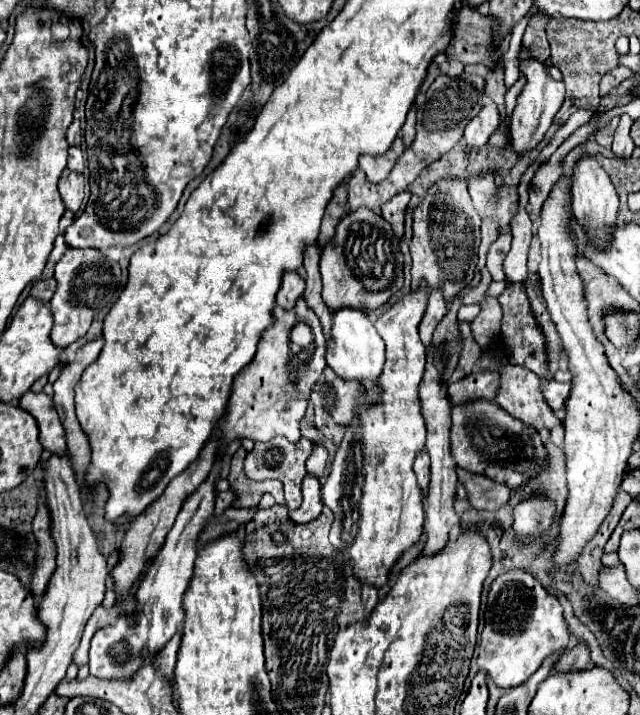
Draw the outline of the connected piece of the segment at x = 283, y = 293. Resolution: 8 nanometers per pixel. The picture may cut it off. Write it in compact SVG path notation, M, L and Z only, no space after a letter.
M286 273L282 279L282 287L276 295L276 305L280 305L282 309L292 309L296 301L302 297L304 287L306 283L298 273Z

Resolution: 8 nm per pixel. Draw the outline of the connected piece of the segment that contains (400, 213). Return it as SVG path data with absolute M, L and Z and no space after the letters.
M404 191L382 205L382 217L392 225L392 229L398 235L404 235L404 215L406 215L406 207L410 203L410 197L412 197L410 191Z

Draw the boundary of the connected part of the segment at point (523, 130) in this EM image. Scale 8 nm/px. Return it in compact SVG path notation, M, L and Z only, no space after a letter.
M522 51L520 55L520 69L526 75L528 83L522 89L522 93L518 95L514 113L512 113L512 121L510 121L510 133L512 133L512 149L518 157L526 155L528 151L532 151L546 135L546 131L552 125L554 115L558 113L562 101L564 101L564 81L554 81L548 77L544 63L536 61L530 57L528 51Z

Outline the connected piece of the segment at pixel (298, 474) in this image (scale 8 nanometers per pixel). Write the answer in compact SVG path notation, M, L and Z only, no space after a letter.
M274 437L272 441L256 441L254 449L246 455L244 459L244 471L250 479L254 481L266 481L266 479L280 479L284 483L284 497L286 497L286 507L288 509L298 509L300 501L302 501L302 493L300 493L300 485L302 479L306 475L304 469L304 461L312 451L312 441L308 439L300 439L298 443L290 443L286 437Z

